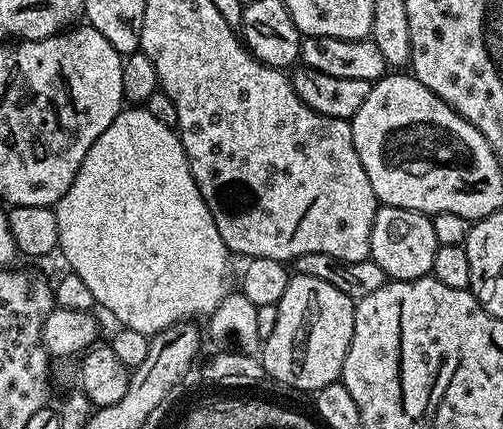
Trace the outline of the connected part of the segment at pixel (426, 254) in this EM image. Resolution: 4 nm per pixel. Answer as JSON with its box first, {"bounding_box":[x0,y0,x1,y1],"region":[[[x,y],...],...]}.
{"bounding_box":[369,206,438,280],"region":[[[378,206],[371,225],[369,253],[390,280],[426,278],[432,272],[438,246],[430,216],[411,209]]]}

